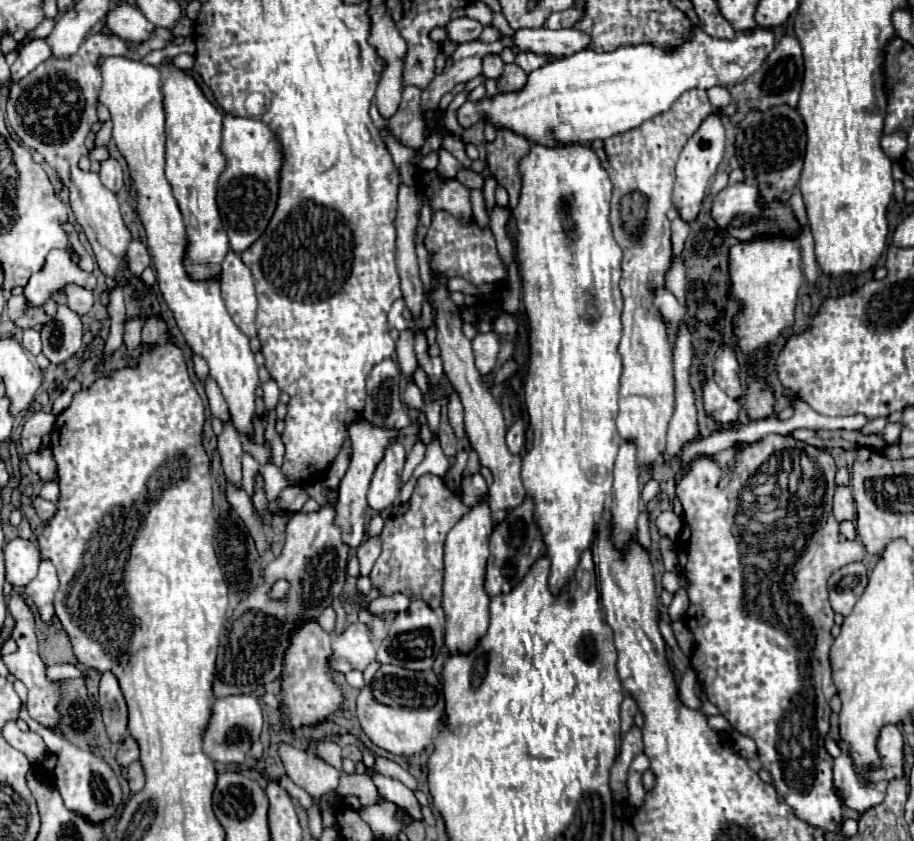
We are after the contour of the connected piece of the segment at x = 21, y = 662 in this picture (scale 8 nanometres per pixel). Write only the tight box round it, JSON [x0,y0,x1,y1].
[2,596,58,726]

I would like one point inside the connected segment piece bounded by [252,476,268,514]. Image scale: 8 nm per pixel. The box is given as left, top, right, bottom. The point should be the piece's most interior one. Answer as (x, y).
(259, 499)

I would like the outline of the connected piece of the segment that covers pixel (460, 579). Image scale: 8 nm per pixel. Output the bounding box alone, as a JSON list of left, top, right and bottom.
[442,502,492,654]

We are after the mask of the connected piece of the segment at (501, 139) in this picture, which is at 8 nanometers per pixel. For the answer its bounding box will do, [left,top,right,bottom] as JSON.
[486,128,530,208]

